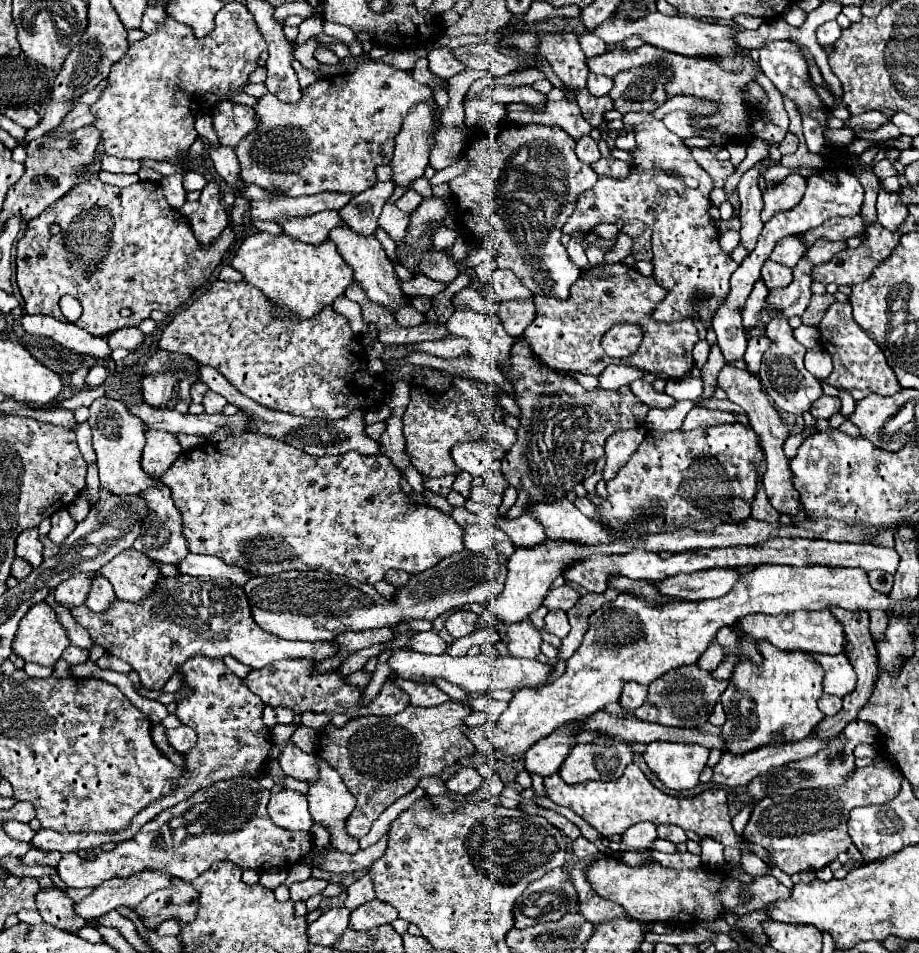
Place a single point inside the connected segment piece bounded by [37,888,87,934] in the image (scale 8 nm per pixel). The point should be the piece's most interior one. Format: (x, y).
(56, 907)

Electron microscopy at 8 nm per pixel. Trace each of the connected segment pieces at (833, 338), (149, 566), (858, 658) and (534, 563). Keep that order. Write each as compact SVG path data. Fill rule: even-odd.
M833 302L829 306L829 310L823 316L821 324L819 324L820 343L831 354L833 358L833 372L831 376L825 380L827 384L835 386L835 388L847 388L855 402L861 400L863 396L871 394L871 392L879 392L879 394L895 394L899 392L899 382L893 374L893 370L889 368L883 350L867 336L867 332L853 320L851 316L851 306L845 302Z
M135 548L123 550L99 572L111 582L115 596L127 602L139 602L141 598L147 598L159 588L163 578L159 566Z
M831 608L831 612L835 614L835 618L839 620L839 624L843 626L843 632L845 632L845 640L847 640L847 648L845 648L845 656L849 658L851 666L855 668L857 672L857 686L851 694L843 696L843 708L839 714L831 716L831 718L823 718L817 728L819 728L819 736L835 736L835 732L843 732L843 728L857 718L857 712L859 708L869 700L871 692L873 692L873 686L875 686L875 680L877 680L877 672L879 672L879 660L877 660L877 650L875 650L875 644L871 640L871 634L869 634L869 614L867 612L847 612L843 608Z
M547 542L547 544L539 544L535 548L517 548L517 552L507 562L507 580L505 580L503 592L485 606L483 614L477 616L475 628L483 630L483 628L495 626L499 622L501 624L523 622L533 610L537 610L543 604L543 598L545 598L551 582L563 572L563 568L567 568L569 564L573 564L579 558L585 558L593 552L621 554L621 544L615 544L615 548L577 548L569 542Z

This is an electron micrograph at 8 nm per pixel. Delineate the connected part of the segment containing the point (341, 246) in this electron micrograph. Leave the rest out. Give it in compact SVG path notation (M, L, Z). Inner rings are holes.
M345 226L345 228L335 228L331 232L329 240L335 242L337 252L353 268L353 282L357 282L361 286L361 290L367 294L369 300L373 300L375 304L383 306L391 314L395 310L399 310L401 306L409 304L409 298L405 296L405 292L399 286L399 278L395 274L395 268L393 268L391 260L387 258L385 250L381 248L381 244L377 242L377 238L373 238L373 236L359 236L355 232L351 232L351 228Z

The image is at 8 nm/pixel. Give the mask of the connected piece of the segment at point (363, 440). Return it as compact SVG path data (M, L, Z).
M201 366L199 376L201 376L201 382L205 382L209 386L209 390L221 394L223 398L227 398L227 402L235 404L237 408L247 410L247 416L249 416L247 432L263 432L263 434L275 436L279 440L287 440L287 444L291 444L303 452L309 452L313 456L347 454L349 450L355 450L361 454L381 454L379 440L365 434L365 410L361 410L361 408L353 408L341 420L311 420L311 418L303 418L303 416L295 416L295 414L287 414L287 412L269 410L269 408L263 408L261 404L255 404L251 398L237 392L235 386L227 384L227 380L219 372L215 372L215 368Z

